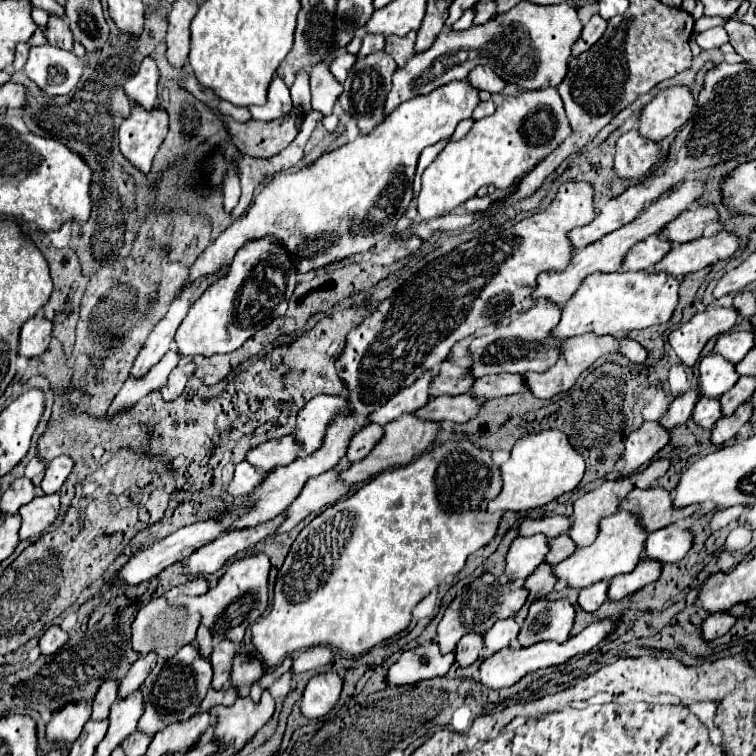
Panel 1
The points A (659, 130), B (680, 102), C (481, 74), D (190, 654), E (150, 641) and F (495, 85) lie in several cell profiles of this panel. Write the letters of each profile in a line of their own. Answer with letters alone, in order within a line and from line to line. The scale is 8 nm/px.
A B
C F
D
E

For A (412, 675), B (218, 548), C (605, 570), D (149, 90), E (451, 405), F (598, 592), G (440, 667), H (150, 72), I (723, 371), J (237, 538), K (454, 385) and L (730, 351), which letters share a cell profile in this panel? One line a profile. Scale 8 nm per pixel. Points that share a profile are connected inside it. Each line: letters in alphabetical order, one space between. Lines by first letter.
A G
B J
C
D H
E
F
I
K
L

